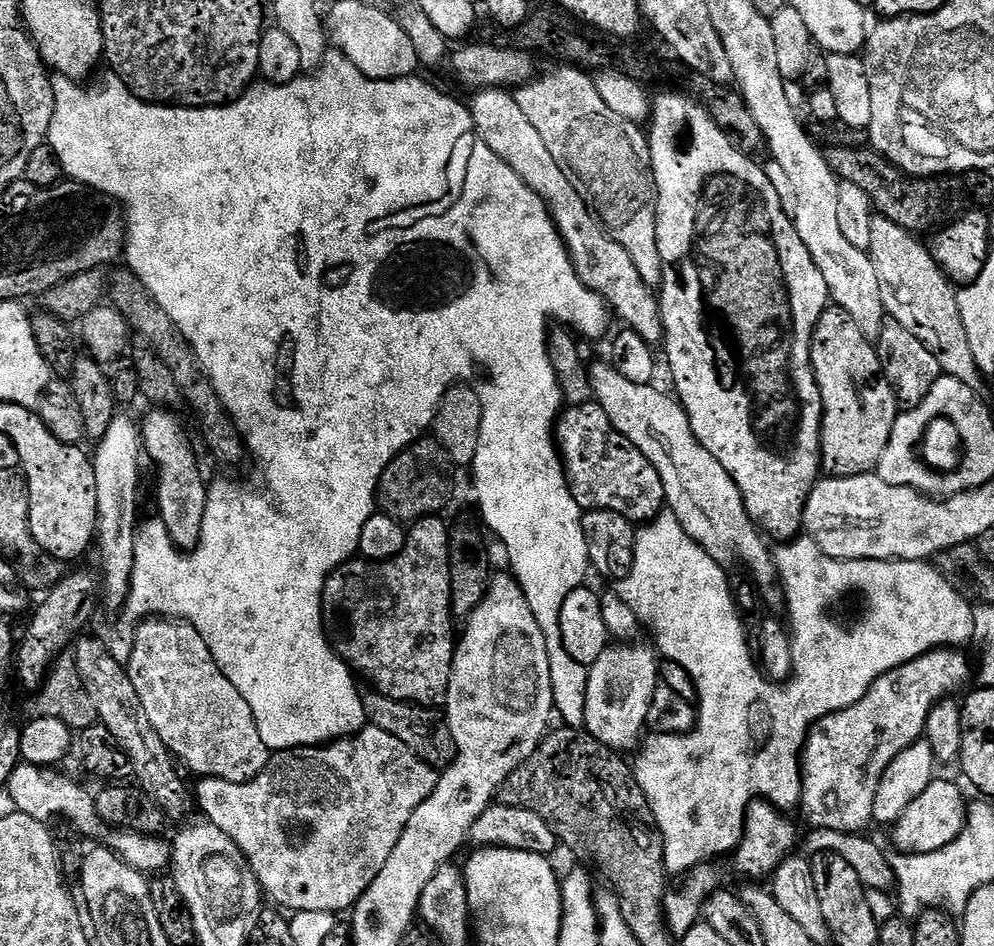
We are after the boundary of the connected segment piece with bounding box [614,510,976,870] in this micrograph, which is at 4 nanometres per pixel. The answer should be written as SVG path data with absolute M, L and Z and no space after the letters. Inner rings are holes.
M667 510L661 512L659 516L648 521L637 531L636 545L634 546L634 566L630 570L630 574L626 574L626 578L615 581L614 584L614 593L618 598L630 606L630 609L637 615L639 623L645 629L648 627L656 635L654 647L657 653L665 660L680 663L683 670L686 670L686 674L692 676L696 683L699 699L695 728L683 736L649 735L639 749L639 752L641 751L640 757L634 760L636 781L638 786L642 786L642 790L646 794L646 802L650 802L650 810L654 814L656 825L664 836L665 845L684 844L684 848L680 848L676 852L676 864L678 867L684 868L683 870L697 868L699 864L711 861L713 859L711 856L720 856L723 852L733 853L735 848L740 845L740 839L744 836L744 822L748 814L748 806L753 800L766 800L770 804L775 804L781 810L789 810L788 808L792 807L795 809L799 805L800 795L804 789L802 753L805 751L808 733L811 732L812 725L830 714L854 706L854 702L861 700L870 690L870 686L874 686L874 682L878 678L882 678L882 674L886 674L914 658L925 656L927 652L934 652L938 648L963 649L965 647L963 644L969 643L971 645L973 643L976 634L974 614L972 613L973 605L967 598L960 596L958 590L954 590L954 586L950 586L950 582L946 582L946 578L942 578L942 574L936 569L935 563L923 560L835 560L825 556L823 550L818 546L818 542L814 542L812 537L807 534L801 534L781 543L778 547L773 553L777 579L784 599L784 608L785 610L787 608L789 614L792 615L792 624L790 623L792 675L783 683L769 680L767 675L758 667L753 653L752 656L748 653L748 640L744 637L746 629L740 620L740 615L736 613L736 602L732 599L729 573L724 573L727 571L721 564L714 562L714 558L710 558L710 554L706 554L706 550L702 550L702 546L698 546L698 542L694 542L694 538L690 538L690 534L686 534L686 530L682 530L682 522L678 522L678 518L674 518L672 512ZM851 592L857 592L858 595L864 596L864 604L868 607L868 613L852 629L848 629L843 628L838 621L832 620L831 608L838 607Z

